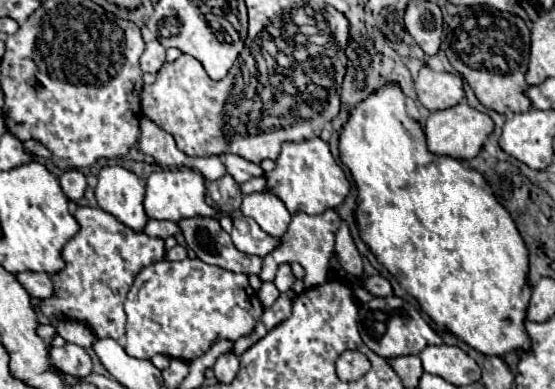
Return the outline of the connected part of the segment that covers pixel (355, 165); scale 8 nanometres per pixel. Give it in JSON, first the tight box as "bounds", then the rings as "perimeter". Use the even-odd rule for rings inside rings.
{"bounds":[339,85,531,357],"perimeter":[[[385,85],[383,89],[379,89],[379,93],[373,93],[371,97],[367,97],[367,101],[361,101],[355,107],[355,113],[351,113],[347,125],[343,127],[339,151],[341,151],[343,165],[347,165],[347,169],[351,171],[351,175],[355,179],[355,187],[357,187],[355,219],[357,219],[361,239],[369,245],[369,249],[377,257],[377,261],[401,283],[401,287],[409,295],[413,295],[417,299],[421,309],[435,321],[435,325],[439,329],[443,329],[443,331],[449,331],[449,333],[457,335],[461,341],[465,341],[467,345],[471,345],[475,351],[479,351],[483,355],[505,357],[511,351],[529,351],[531,341],[529,341],[529,335],[527,335],[527,331],[523,327],[525,315],[527,315],[527,305],[529,305],[531,299],[531,287],[527,284],[529,251],[527,251],[527,247],[525,247],[525,243],[523,243],[523,239],[521,239],[511,215],[507,213],[507,209],[503,205],[499,205],[499,201],[495,199],[495,195],[493,195],[489,183],[483,179],[483,175],[477,173],[471,167],[465,167],[457,159],[439,157],[439,155],[433,155],[427,149],[425,133],[423,133],[423,129],[421,129],[421,125],[417,121],[409,119],[407,111],[405,111],[405,95],[397,85]]]}

